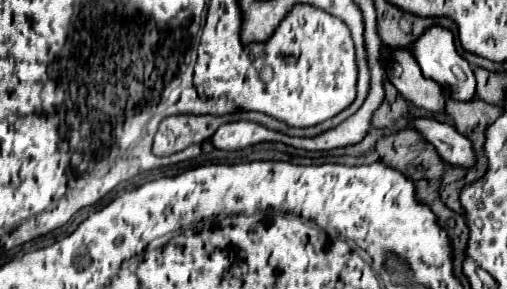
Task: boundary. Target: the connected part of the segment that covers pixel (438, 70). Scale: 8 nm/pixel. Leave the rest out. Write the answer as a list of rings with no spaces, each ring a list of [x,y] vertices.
[[[430,26],[424,30],[422,36],[418,36],[412,42],[412,56],[416,58],[416,62],[420,64],[422,72],[426,78],[438,82],[442,88],[446,88],[446,92],[456,98],[456,100],[472,100],[476,94],[476,82],[474,82],[474,72],[468,64],[466,58],[462,58],[456,50],[456,42],[454,42],[454,34],[448,28],[442,26]]]

